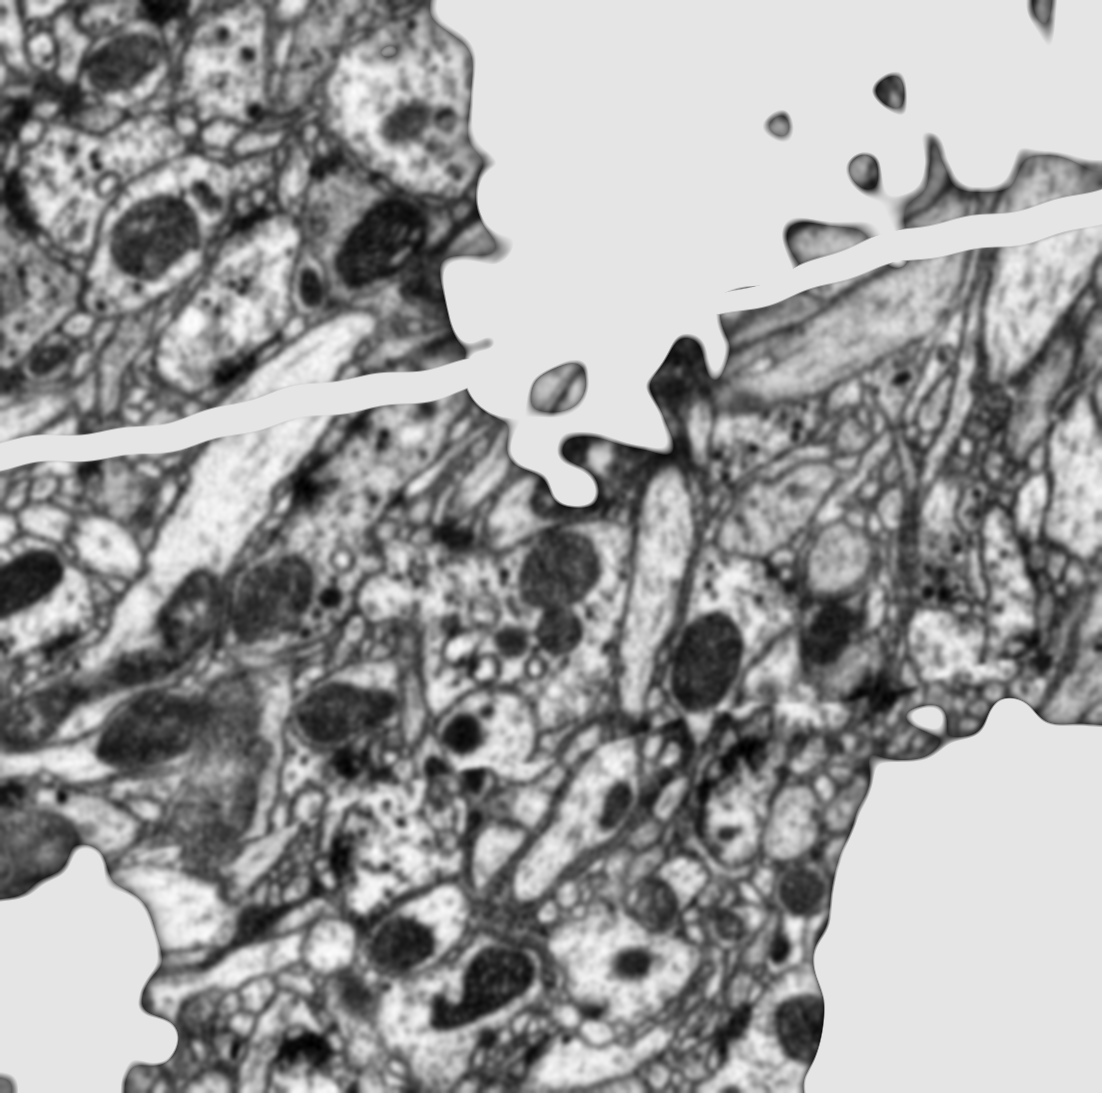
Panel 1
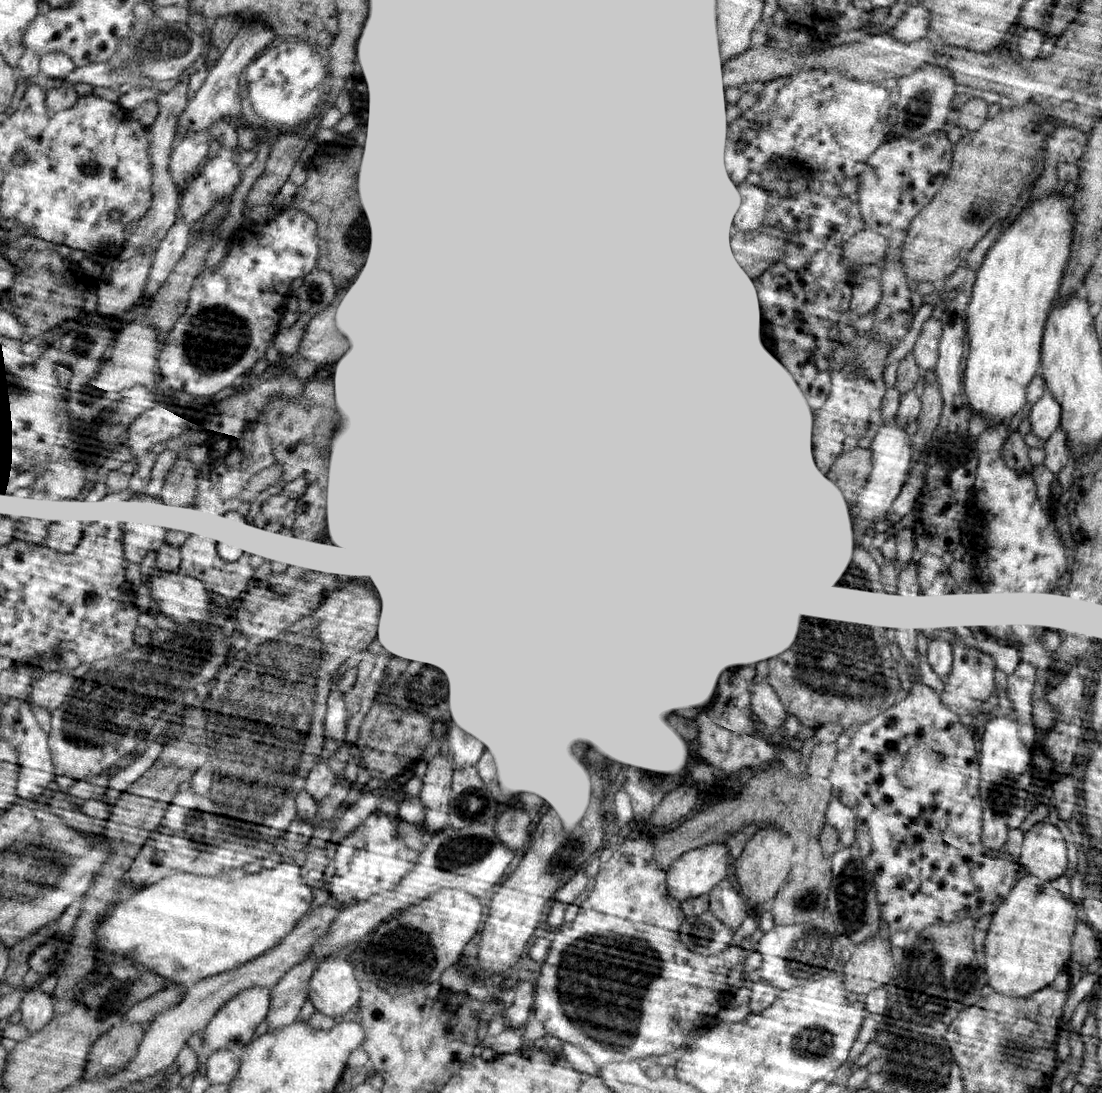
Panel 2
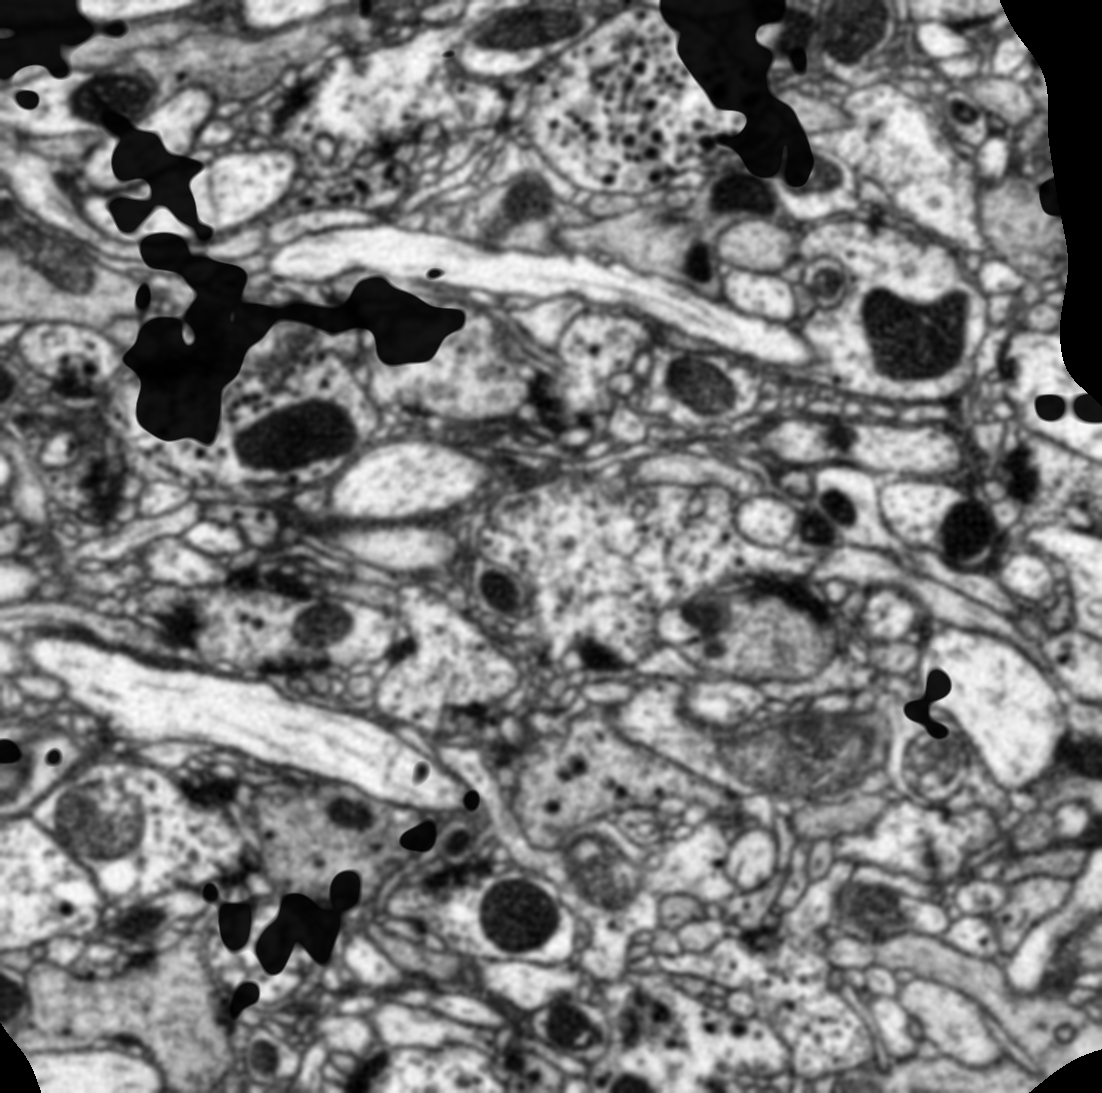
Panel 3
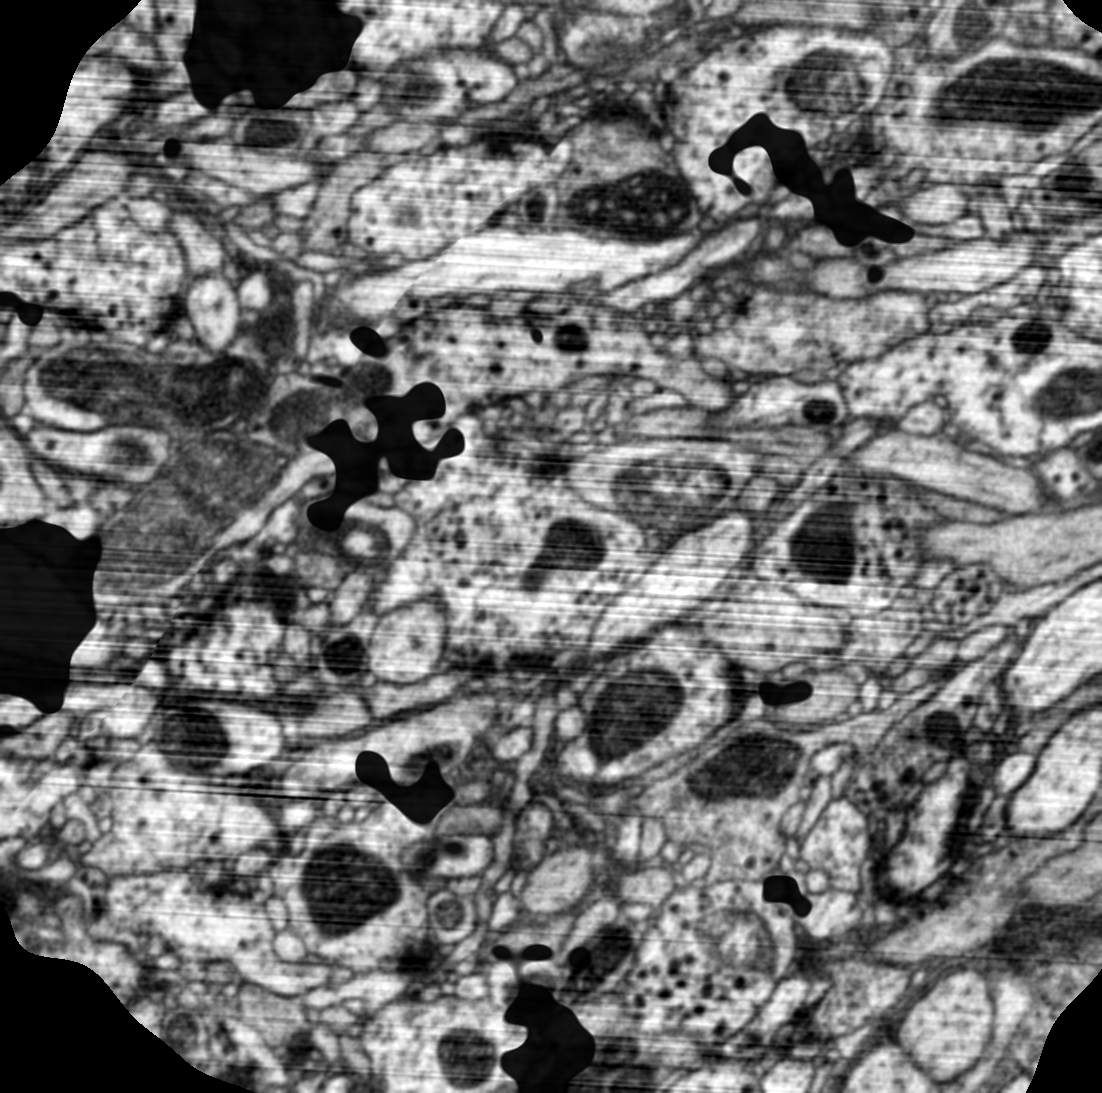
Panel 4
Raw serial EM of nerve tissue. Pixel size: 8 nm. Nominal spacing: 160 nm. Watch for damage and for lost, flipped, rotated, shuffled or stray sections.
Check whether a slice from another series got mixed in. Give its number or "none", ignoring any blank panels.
none

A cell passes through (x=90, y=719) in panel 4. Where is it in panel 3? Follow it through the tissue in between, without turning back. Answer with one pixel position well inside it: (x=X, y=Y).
(x=1026, y=574)

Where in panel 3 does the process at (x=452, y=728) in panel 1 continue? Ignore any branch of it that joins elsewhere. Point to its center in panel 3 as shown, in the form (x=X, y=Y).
(x=765, y=518)

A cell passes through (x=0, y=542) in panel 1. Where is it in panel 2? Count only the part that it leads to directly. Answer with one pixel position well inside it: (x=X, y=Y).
(x=66, y=534)

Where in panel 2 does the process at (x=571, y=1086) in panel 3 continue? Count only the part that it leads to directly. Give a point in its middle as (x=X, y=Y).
(x=6, y=325)

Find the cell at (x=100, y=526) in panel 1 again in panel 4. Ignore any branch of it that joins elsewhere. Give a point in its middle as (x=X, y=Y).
(x=212, y=303)

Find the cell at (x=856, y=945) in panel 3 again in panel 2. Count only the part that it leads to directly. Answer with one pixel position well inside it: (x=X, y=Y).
(x=50, y=691)

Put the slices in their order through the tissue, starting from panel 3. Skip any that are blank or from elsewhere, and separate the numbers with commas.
3, 2, 4, 1

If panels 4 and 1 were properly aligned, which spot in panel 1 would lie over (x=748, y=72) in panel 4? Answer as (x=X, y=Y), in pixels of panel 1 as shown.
(x=399, y=62)

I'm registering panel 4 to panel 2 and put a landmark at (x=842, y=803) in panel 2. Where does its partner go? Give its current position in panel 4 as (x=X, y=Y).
(x=638, y=887)

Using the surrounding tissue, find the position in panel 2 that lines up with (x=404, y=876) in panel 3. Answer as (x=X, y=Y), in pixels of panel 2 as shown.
(x=298, y=251)

